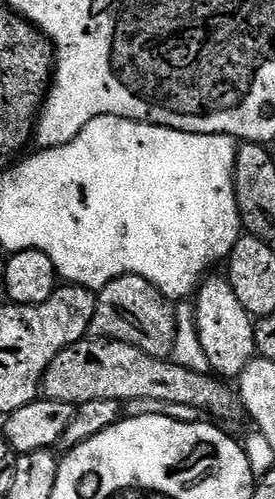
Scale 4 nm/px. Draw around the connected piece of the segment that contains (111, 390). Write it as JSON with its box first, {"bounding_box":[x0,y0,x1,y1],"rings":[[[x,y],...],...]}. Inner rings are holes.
{"bounding_box":[44,339,244,423],"rings":[[[83,339],[67,345],[54,356],[44,378],[47,398],[66,401],[75,407],[90,400],[159,401],[162,405],[179,405],[182,409],[199,409],[207,418],[218,423],[242,417],[244,408],[235,390],[225,380],[209,372],[188,370],[171,359],[153,357],[140,347],[109,339]]]}

